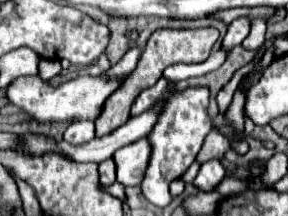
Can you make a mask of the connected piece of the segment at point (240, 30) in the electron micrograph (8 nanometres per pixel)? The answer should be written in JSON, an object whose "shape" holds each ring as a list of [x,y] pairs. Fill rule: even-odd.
{"shape":[[[238,18],[238,20],[234,20],[234,22],[228,26],[228,34],[224,36],[222,46],[224,46],[226,50],[230,50],[232,46],[240,44],[240,42],[248,36],[248,32],[250,32],[250,20],[248,20],[248,18]]]}

